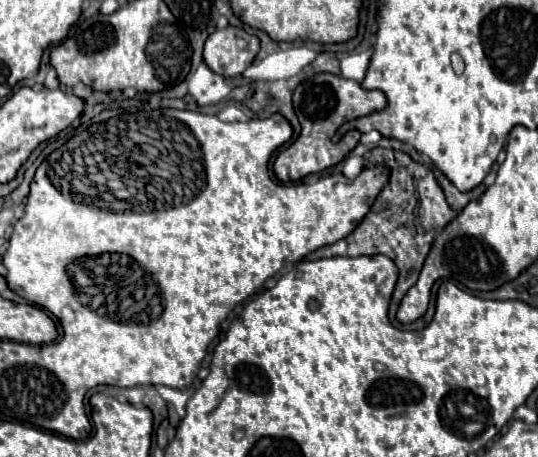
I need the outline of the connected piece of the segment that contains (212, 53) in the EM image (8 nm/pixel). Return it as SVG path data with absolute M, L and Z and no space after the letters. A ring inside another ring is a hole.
M227 26L209 34L203 60L213 72L229 78L241 74L253 62L257 52L259 38L255 34L249 34L243 28Z

